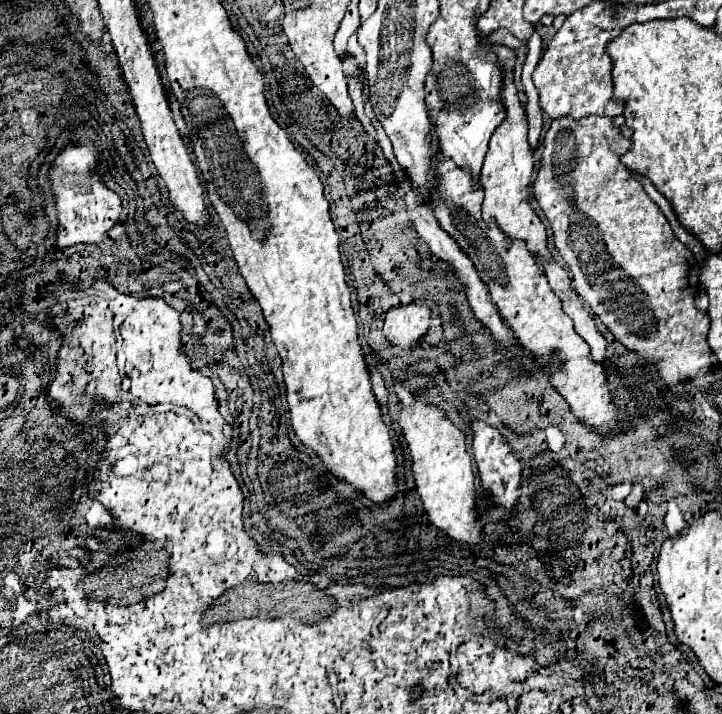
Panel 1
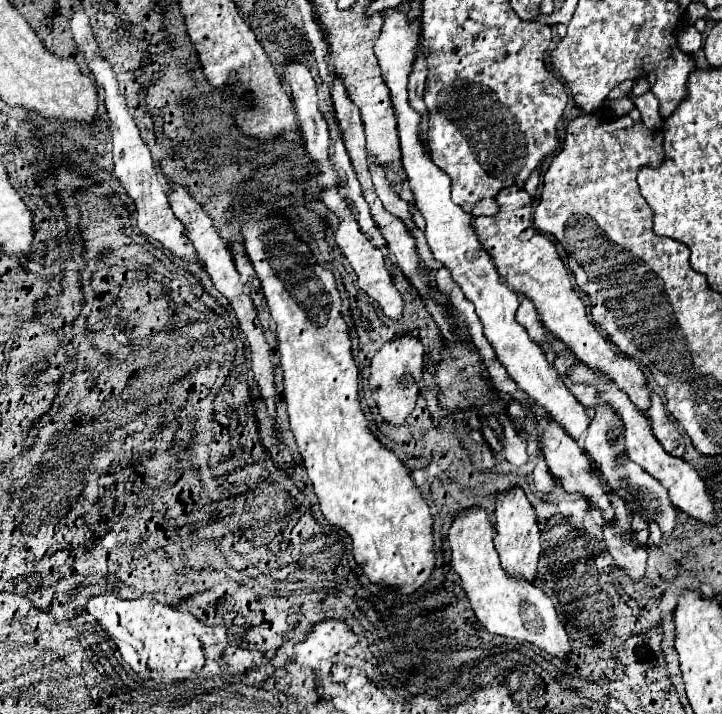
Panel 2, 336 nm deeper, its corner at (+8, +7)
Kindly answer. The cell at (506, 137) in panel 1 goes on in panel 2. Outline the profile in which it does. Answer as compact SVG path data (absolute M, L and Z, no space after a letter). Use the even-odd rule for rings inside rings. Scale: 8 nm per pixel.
M503 188L499 196L495 196L499 204L499 212L495 216L479 216L473 220L473 230L477 234L479 244L489 252L489 256L495 262L495 268L499 276L509 284L511 290L527 296L533 304L539 316L543 318L543 324L549 332L553 332L559 340L565 342L565 346L591 370L599 370L607 374L617 388L621 388L629 400L645 412L649 408L649 394L645 392L645 376L639 368L639 364L625 356L619 350L613 350L611 342L599 334L595 324L589 322L585 304L577 296L577 292L571 286L569 272L565 264L561 262L555 244L545 238L531 222L531 196L521 188Z

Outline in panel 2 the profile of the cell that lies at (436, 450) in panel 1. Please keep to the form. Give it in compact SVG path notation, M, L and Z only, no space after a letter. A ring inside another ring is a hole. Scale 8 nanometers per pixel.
M471 506L467 512L457 512L447 536L451 548L451 566L461 576L463 590L467 592L477 620L491 634L531 642L557 658L567 658L571 650L569 636L557 618L551 598L539 586L521 580L521 576L509 576L501 568L497 550L493 546L493 536L495 528L489 522L487 510L481 506Z

